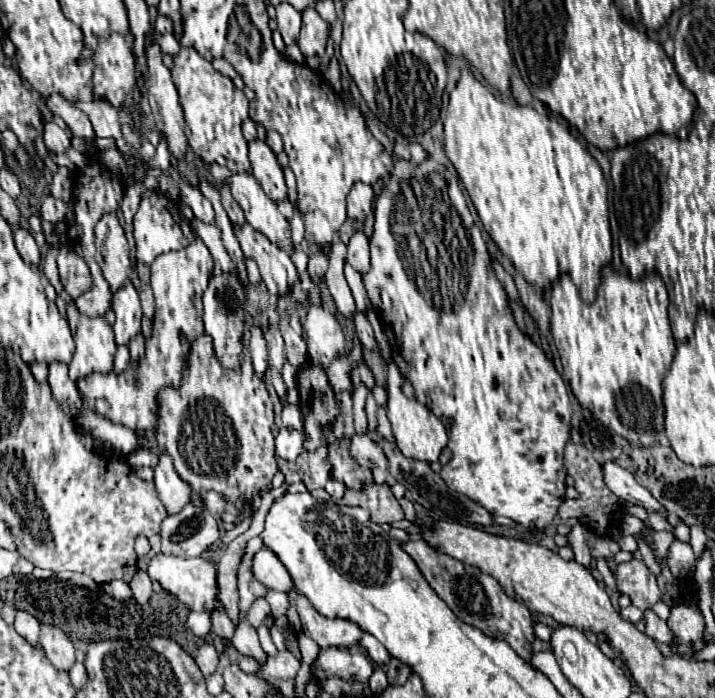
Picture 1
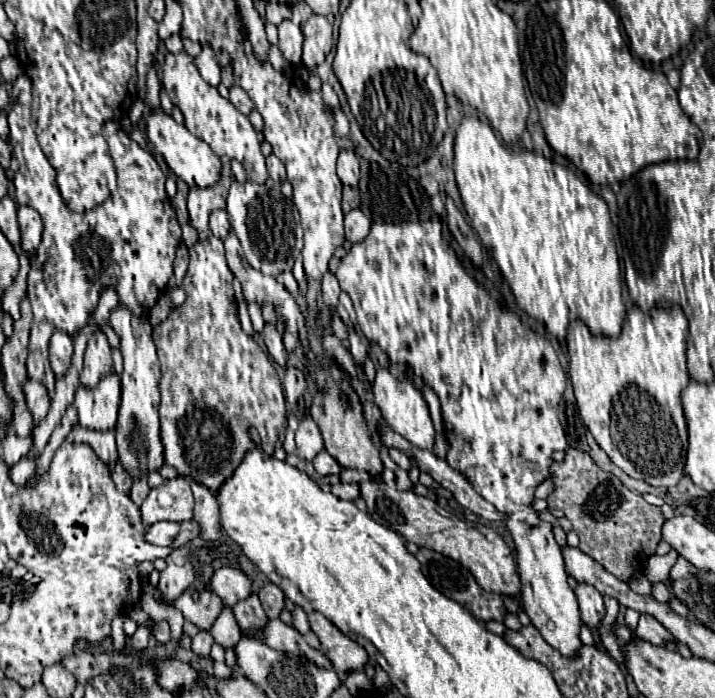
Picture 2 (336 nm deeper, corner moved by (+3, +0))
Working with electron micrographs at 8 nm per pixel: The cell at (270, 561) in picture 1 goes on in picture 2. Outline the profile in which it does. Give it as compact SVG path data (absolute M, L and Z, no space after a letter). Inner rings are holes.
M222 566L214 570L212 578L206 582L206 588L210 588L228 608L252 594L250 578L242 570L232 566Z

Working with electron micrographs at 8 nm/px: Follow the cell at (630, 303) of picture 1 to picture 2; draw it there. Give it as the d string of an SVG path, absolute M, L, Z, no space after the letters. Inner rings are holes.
M672 306L670 310L652 310L650 316L642 314L636 308L630 308L630 316L626 316L626 324L618 340L592 336L586 324L580 320L570 324L570 380L582 422L618 468L636 480L644 480L650 486L670 488L676 486L684 476L688 434L680 394L686 388L686 382L690 382L686 370L686 342L688 320L680 306Z

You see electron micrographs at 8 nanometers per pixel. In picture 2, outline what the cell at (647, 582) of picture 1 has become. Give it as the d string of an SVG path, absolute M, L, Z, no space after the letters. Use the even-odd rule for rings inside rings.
M566 448L566 458L550 466L550 480L554 484L552 494L546 498L550 510L560 510L572 522L574 532L580 538L578 548L592 556L618 580L628 582L635 573L646 568L646 558L656 552L662 539L664 524L662 510L648 504L640 494L630 492L622 482L598 468L586 452Z

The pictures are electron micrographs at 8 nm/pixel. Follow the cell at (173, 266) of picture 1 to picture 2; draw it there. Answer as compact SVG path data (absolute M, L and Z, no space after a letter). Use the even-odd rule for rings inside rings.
M28 378L22 384L22 390L26 394L26 406L28 406L34 422L40 422L42 418L46 418L46 414L50 410L50 402L52 402L50 396L46 394L46 388L40 382Z

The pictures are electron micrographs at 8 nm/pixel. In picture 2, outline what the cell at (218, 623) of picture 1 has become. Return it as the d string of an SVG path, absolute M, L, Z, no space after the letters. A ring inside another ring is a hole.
M198 632L192 638L192 652L200 658L208 658L212 644L214 644L214 638L210 636L210 632Z

